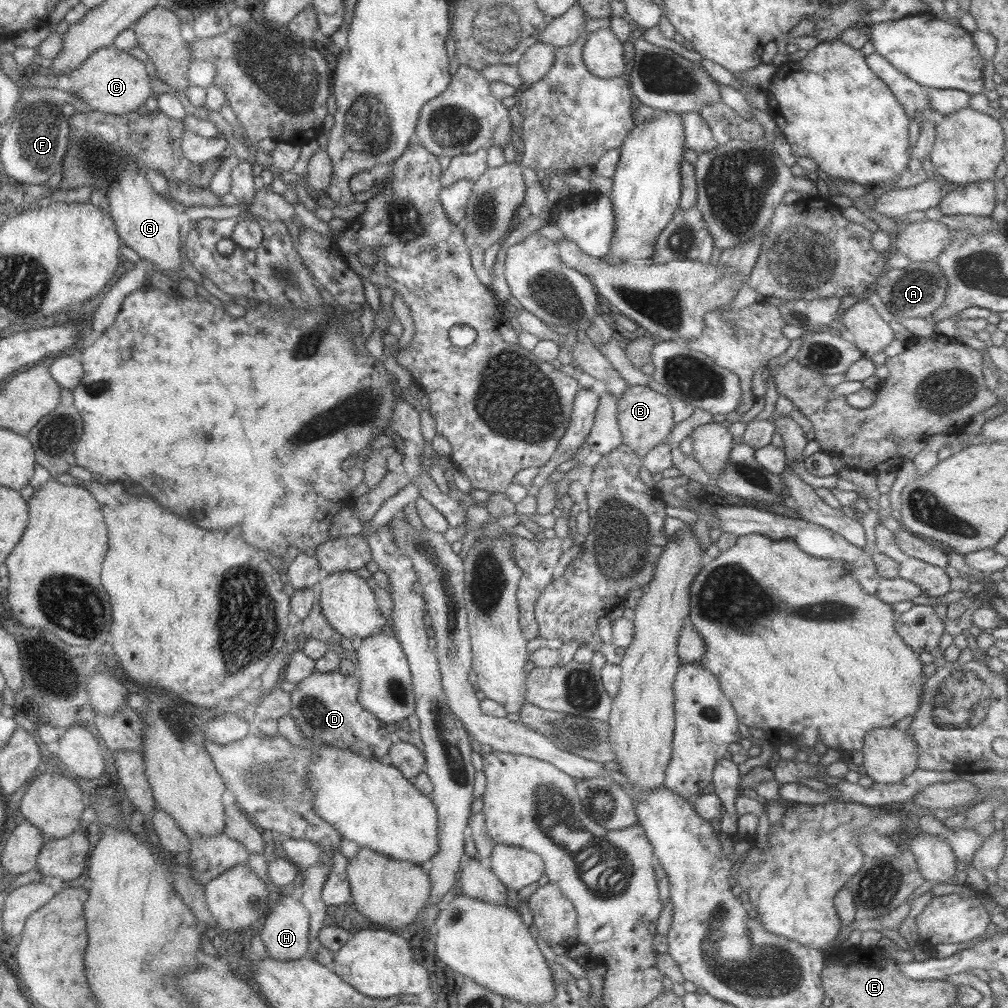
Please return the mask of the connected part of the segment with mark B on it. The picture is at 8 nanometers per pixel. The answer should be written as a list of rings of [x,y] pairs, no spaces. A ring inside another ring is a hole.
[[[629,385],[622,398],[617,401],[617,411],[622,443],[640,458],[662,444],[675,427],[671,398],[648,385]]]

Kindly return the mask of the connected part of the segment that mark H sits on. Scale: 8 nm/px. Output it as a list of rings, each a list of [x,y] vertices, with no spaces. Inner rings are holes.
[[[281,895],[260,932],[268,957],[279,961],[304,958],[309,948],[309,915],[298,899]]]

